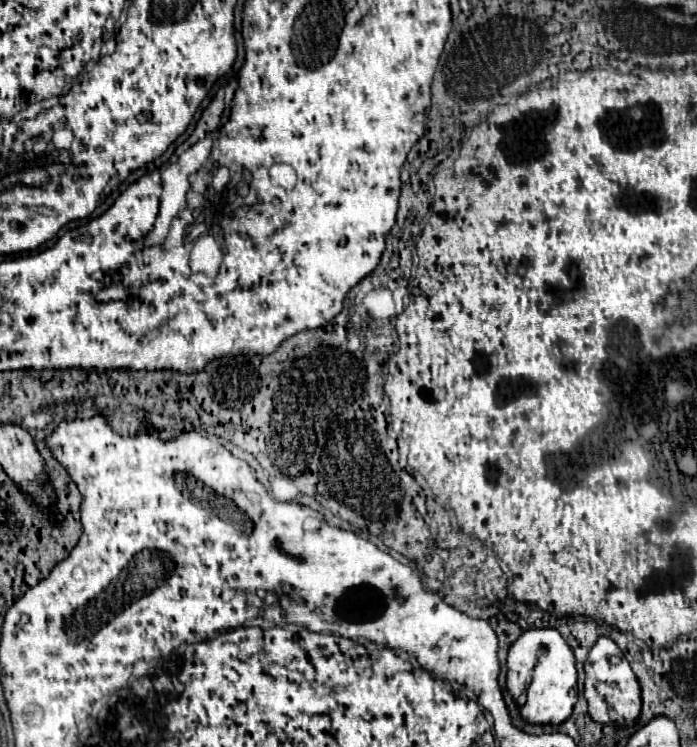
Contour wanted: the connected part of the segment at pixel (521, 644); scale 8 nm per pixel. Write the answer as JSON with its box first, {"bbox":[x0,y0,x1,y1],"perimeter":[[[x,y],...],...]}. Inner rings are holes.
{"bbox":[507,628,577,726],"perimeter":[[[555,628],[525,630],[509,648],[507,658],[507,690],[513,698],[527,694],[525,706],[519,710],[521,718],[529,724],[559,726],[565,722],[577,702],[577,670],[575,654]]]}

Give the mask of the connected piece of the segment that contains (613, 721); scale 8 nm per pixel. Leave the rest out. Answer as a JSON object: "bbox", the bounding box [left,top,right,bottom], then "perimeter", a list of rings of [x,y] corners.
{"bbox":[583,636,641,726],"perimeter":[[[601,636],[589,650],[589,658],[585,662],[585,676],[587,678],[583,694],[589,704],[589,716],[595,722],[611,726],[633,726],[637,722],[641,712],[641,688],[629,662],[611,638]]]}

